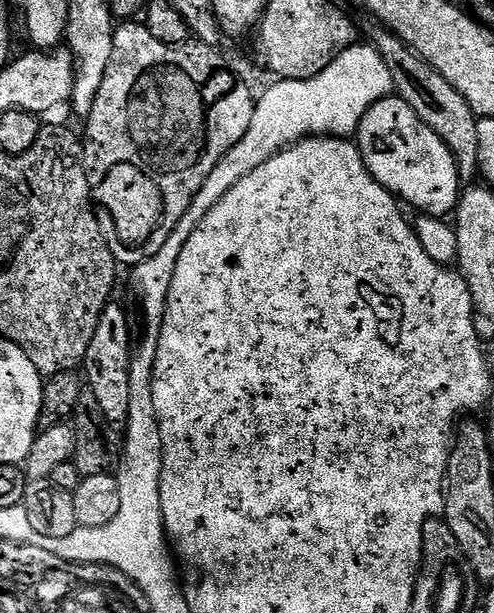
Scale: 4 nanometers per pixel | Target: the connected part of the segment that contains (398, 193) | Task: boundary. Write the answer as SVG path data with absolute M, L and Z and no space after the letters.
M389 97L375 103L360 122L358 146L370 174L397 200L433 217L448 217L455 212L462 180L454 157L442 137L423 123L406 101Z

